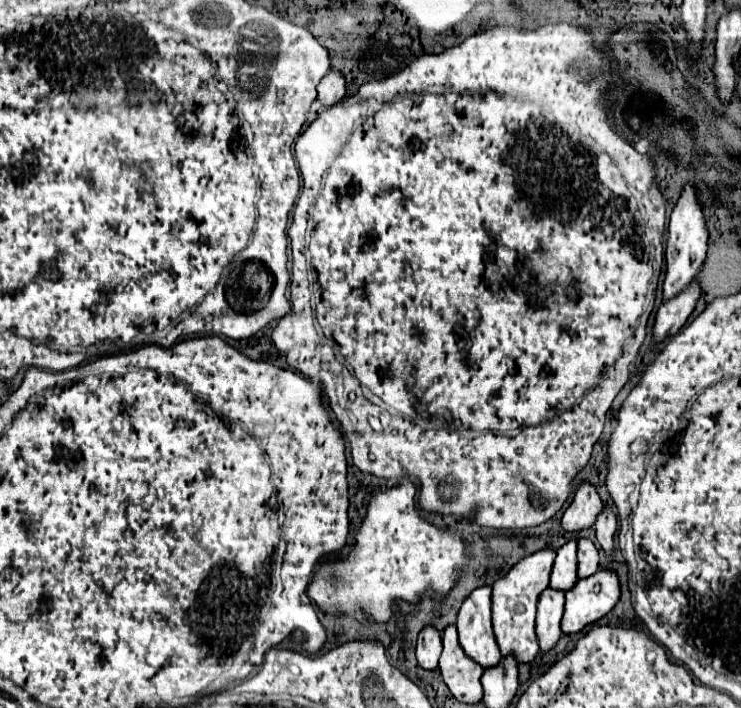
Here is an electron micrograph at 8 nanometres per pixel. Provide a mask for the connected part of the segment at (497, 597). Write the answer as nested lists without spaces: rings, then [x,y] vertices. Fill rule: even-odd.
[[[543,549],[537,551],[525,559],[521,559],[503,579],[493,583],[493,629],[495,629],[495,639],[501,649],[501,655],[515,655],[517,663],[533,663],[537,657],[539,645],[535,637],[535,607],[539,601],[539,595],[547,589],[549,585],[549,575],[553,567],[555,551],[553,549]]]

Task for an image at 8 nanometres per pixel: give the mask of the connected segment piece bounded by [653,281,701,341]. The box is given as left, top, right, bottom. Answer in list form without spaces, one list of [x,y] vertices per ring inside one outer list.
[[[693,281],[691,285],[687,285],[687,289],[683,289],[683,293],[679,293],[679,297],[673,297],[671,301],[665,301],[659,307],[653,325],[655,341],[673,337],[687,323],[699,295],[701,295],[701,287],[697,281]]]

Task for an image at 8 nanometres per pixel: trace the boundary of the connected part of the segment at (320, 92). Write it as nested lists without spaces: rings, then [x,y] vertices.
[[[329,71],[323,81],[317,87],[317,101],[321,101],[323,105],[331,107],[335,103],[339,103],[345,95],[345,79],[341,73],[337,71]]]

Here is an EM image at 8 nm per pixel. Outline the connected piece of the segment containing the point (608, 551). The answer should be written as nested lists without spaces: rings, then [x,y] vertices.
[[[605,507],[603,513],[599,515],[597,523],[595,523],[595,533],[597,533],[597,541],[599,541],[601,549],[605,551],[607,561],[613,561],[613,551],[615,551],[613,535],[615,535],[615,529],[617,529],[615,513],[609,507]]]

